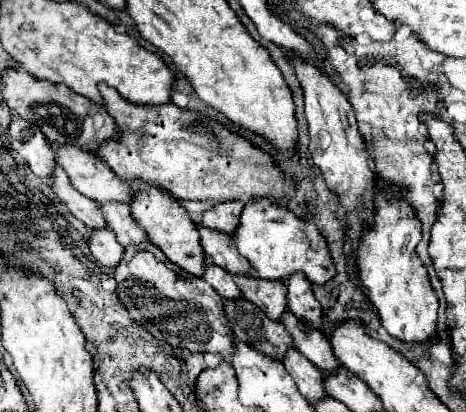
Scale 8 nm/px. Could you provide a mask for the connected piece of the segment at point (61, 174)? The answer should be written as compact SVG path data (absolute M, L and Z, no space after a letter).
M60 166L54 168L50 188L58 196L58 200L70 210L70 214L74 218L82 220L88 228L104 228L104 218L102 218L102 212L100 212L100 204L96 200L76 192L70 186L68 176Z

